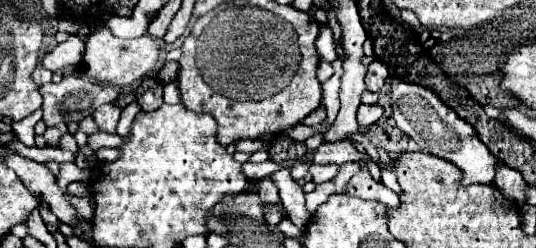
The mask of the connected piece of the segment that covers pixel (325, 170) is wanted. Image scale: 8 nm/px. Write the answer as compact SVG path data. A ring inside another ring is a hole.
M310 165L310 173L314 177L314 183L324 183L324 181L330 181L336 173L338 173L338 165Z

